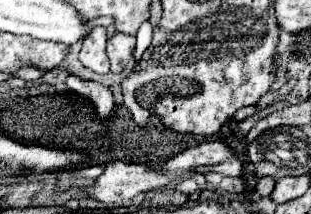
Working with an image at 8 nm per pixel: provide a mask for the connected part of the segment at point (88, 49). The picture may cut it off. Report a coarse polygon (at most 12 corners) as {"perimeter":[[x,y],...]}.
{"perimeter":[[103,26],[83,40],[81,64],[97,74],[109,72]]}

